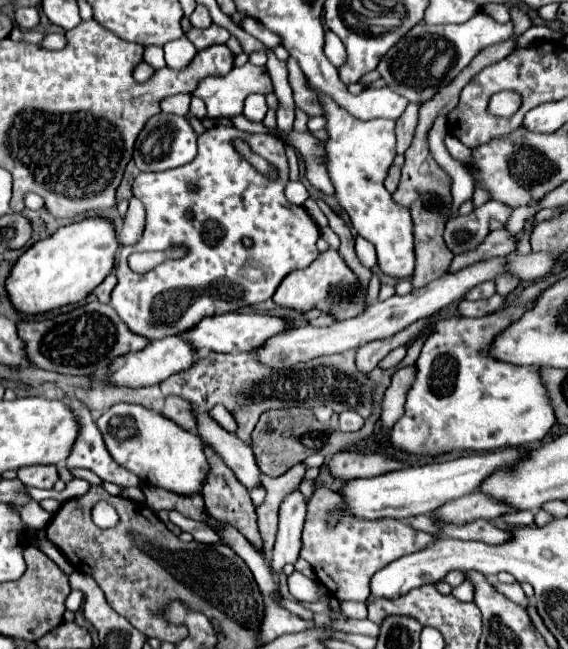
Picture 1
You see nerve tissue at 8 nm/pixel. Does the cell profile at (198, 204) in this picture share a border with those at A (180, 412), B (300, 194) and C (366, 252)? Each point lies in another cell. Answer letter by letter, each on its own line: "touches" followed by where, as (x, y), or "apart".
A: apart
B: touches (287, 198)
C: apart

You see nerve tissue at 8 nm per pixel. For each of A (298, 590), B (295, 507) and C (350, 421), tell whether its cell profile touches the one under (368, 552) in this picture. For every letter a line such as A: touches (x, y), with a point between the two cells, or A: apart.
A: touches (323, 587)
B: touches (302, 529)
C: apart

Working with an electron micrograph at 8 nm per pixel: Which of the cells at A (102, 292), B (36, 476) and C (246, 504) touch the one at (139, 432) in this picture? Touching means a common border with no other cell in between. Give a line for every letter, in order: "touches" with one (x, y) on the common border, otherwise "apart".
A: apart
B: apart
C: touches (207, 472)

